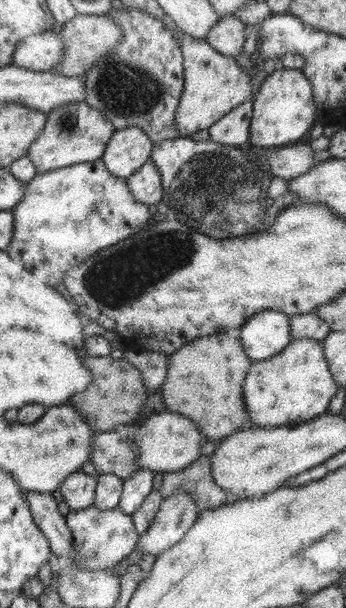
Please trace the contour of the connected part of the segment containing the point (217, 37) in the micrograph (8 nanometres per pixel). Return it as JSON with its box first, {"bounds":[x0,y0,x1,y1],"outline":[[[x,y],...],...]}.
{"bounds":[206,16,247,57],"outline":[[[221,16],[208,32],[206,43],[223,56],[237,57],[243,53],[247,29],[237,17]]]}

